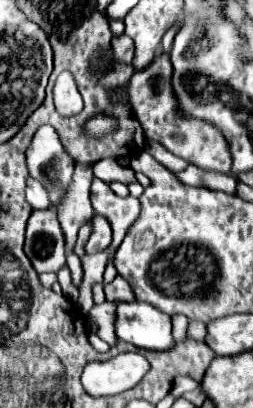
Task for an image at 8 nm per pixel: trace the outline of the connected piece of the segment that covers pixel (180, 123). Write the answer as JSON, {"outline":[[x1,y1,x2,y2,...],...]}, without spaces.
{"outline":[[166,54,158,56,146,70,132,74,130,78,130,102,134,108,134,116,140,122,144,136,148,140,160,142,172,154,184,158,186,162,202,168,202,170,218,170,230,172,230,152,226,140,212,128,212,124,204,124,198,120,182,120,176,108,176,100,170,88,172,64]]}

